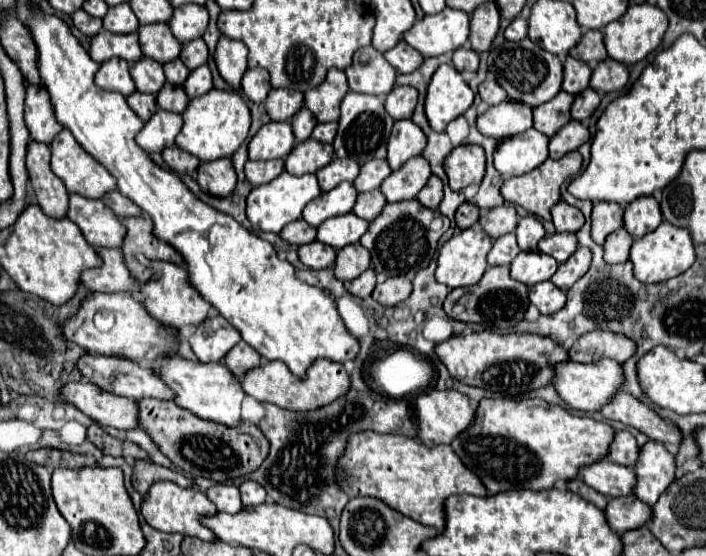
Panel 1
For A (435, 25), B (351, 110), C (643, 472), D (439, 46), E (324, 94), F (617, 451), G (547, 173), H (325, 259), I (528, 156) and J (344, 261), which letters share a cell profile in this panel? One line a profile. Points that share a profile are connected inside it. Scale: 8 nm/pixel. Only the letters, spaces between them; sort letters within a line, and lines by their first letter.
A D
B
C
E
F
G
H
I
J

